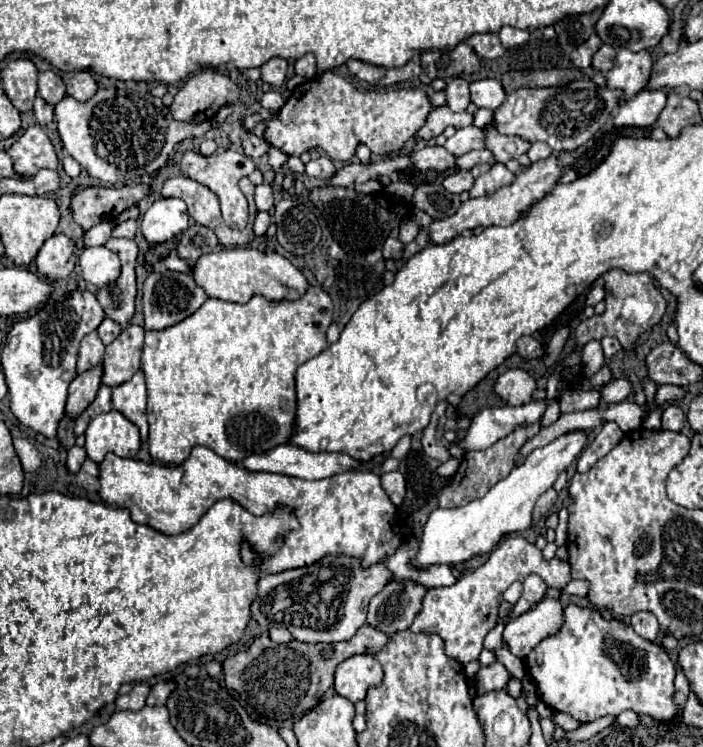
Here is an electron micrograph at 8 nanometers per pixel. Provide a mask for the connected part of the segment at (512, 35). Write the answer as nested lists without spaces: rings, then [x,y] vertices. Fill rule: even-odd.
[[[503,26],[499,30],[499,40],[505,48],[515,48],[529,40],[529,32],[521,30],[521,28],[513,28],[513,26]]]

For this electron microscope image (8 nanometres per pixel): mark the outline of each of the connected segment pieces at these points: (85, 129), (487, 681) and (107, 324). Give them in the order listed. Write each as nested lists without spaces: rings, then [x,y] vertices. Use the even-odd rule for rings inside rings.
[[[99,90],[87,102],[77,102],[71,96],[65,96],[55,106],[55,120],[63,148],[73,156],[89,176],[97,178],[103,184],[129,184],[141,178],[153,176],[169,160],[171,150],[185,138],[203,136],[211,130],[211,122],[203,124],[183,124],[173,120],[169,108],[161,104],[161,98],[151,94],[139,94],[133,90]],[[101,114],[101,134],[97,136],[91,130],[93,116]],[[101,144],[101,156],[99,156]]]
[[[493,662],[489,666],[483,666],[475,676],[477,692],[483,694],[483,692],[489,692],[489,690],[501,690],[501,688],[505,688],[509,678],[511,676],[501,662]]]
[[[105,318],[105,320],[101,322],[101,326],[97,328],[97,332],[99,332],[99,336],[101,336],[103,344],[107,346],[107,344],[111,344],[111,342],[121,334],[121,326],[119,326],[115,320]]]

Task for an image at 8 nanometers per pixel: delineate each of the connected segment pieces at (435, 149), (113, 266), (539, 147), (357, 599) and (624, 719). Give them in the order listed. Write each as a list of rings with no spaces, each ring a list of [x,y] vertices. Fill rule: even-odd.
[[[425,146],[421,150],[411,152],[411,166],[425,172],[425,170],[447,170],[455,162],[455,156],[449,154],[443,146]]]
[[[105,246],[83,248],[79,254],[79,266],[81,266],[81,276],[99,288],[113,284],[113,280],[117,280],[117,276],[121,274],[121,264],[117,254],[107,250]]]
[[[533,142],[531,148],[529,148],[529,152],[527,152],[527,156],[529,156],[531,162],[537,162],[537,160],[545,160],[545,158],[549,158],[551,152],[553,152],[553,150],[551,150],[545,142]]]
[[[327,556],[309,568],[261,576],[257,596],[251,604],[251,616],[259,626],[287,628],[295,640],[309,644],[351,640],[365,624],[369,600],[383,590],[389,578],[391,572],[383,562],[363,570],[357,558]]]
[[[627,710],[623,714],[617,716],[617,726],[623,726],[623,728],[635,728],[639,724],[639,716],[633,712],[633,710]]]

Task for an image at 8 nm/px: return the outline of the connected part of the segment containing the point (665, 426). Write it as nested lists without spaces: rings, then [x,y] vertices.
[[[667,406],[661,414],[661,430],[681,432],[683,428],[683,410],[679,406]]]

